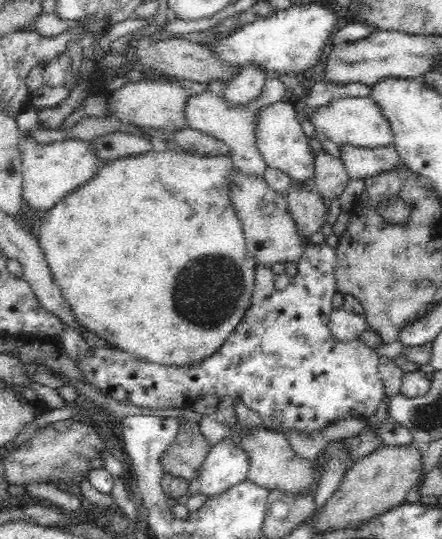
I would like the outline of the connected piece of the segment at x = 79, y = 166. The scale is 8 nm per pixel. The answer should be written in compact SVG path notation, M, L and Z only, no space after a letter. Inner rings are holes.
M27 107L17 115L16 121L20 130L19 148L22 152L22 200L34 211L46 212L60 203L67 195L90 181L103 165L89 148L89 143L79 139L64 140L49 145L37 145L32 131L39 128L38 111ZM25 131L30 132L28 139L22 139Z

